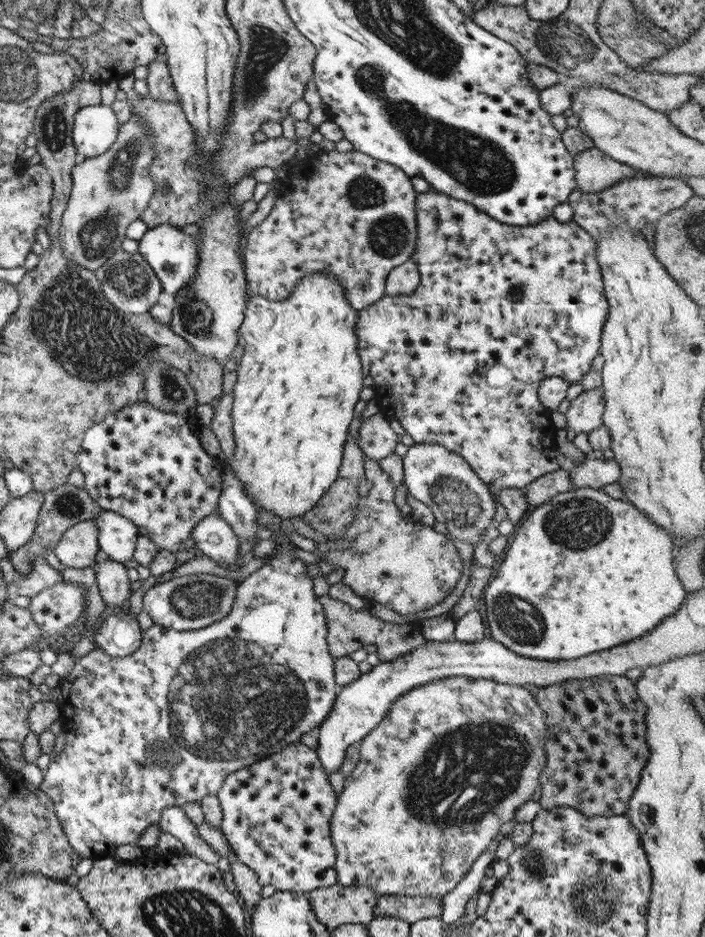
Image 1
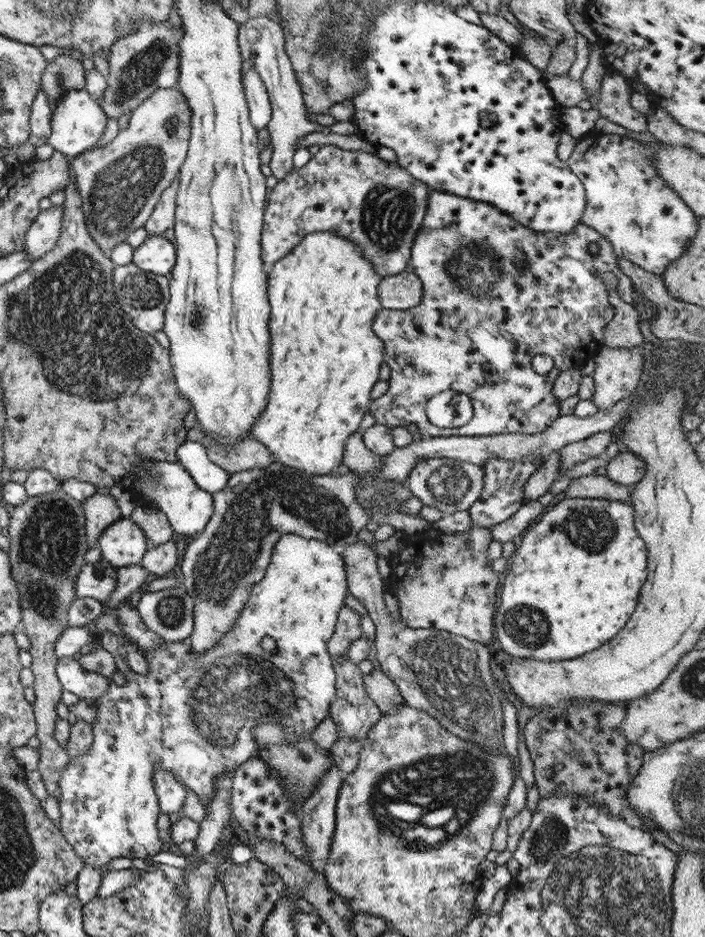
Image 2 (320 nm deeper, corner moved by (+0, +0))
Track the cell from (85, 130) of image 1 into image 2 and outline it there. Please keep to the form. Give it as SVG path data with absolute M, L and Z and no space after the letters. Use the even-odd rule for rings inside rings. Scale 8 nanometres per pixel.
M84 88L66 90L50 109L50 114L50 134L45 142L70 158L95 146L107 119L96 98L92 98Z

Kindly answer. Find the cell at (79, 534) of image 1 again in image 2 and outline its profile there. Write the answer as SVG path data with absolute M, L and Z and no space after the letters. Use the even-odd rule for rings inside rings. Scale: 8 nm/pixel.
M95 491L81 503L84 512L84 535L87 546L91 546L95 544L99 533L121 515L110 493L103 494L103 492Z

